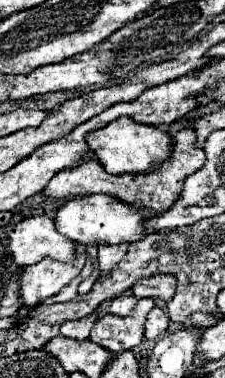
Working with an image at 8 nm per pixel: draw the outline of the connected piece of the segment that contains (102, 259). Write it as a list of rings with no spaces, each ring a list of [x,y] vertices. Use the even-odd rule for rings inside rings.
[[[128,244],[98,248],[98,264],[100,264],[98,280],[104,280],[106,276],[110,276],[110,268],[114,268],[120,262],[120,258],[126,254],[126,248],[128,248]]]

